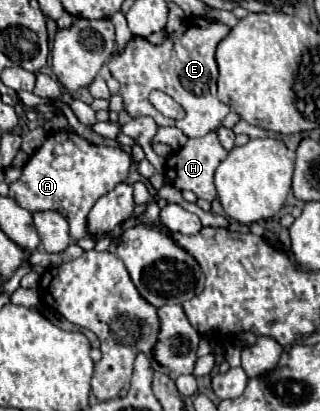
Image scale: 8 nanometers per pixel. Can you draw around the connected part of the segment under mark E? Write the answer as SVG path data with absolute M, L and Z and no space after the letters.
M190 17L184 21L180 31L174 31L166 37L162 45L152 45L142 37L132 37L126 43L122 55L112 55L108 59L108 69L112 77L120 81L120 95L124 99L126 111L132 117L148 115L158 125L172 125L172 119L164 117L150 103L150 91L158 89L170 95L176 103L180 103L186 111L186 117L176 121L174 125L182 129L188 137L202 137L210 131L216 131L222 119L228 115L230 107L224 105L216 95L218 81L218 65L216 65L216 47L230 33L230 27L218 21L210 21L204 17Z

